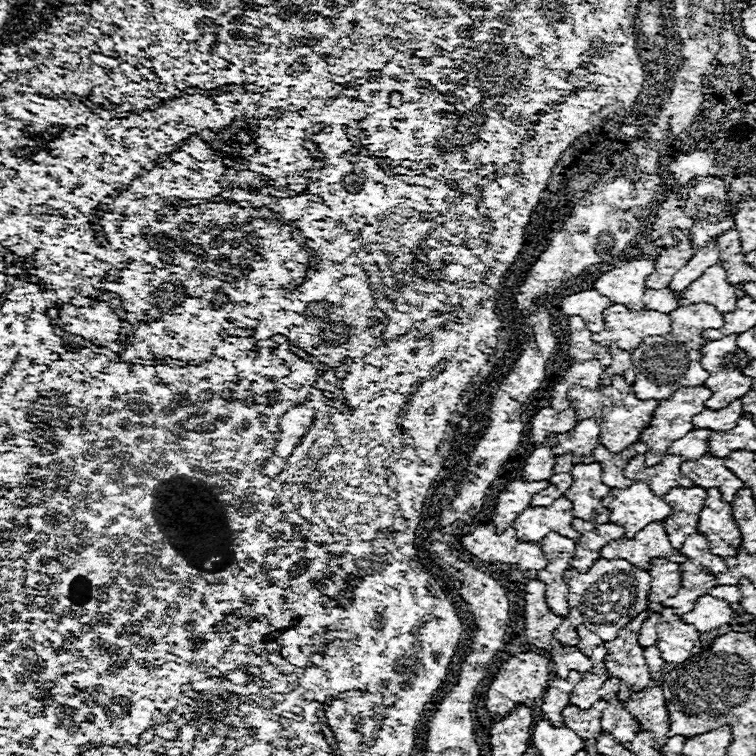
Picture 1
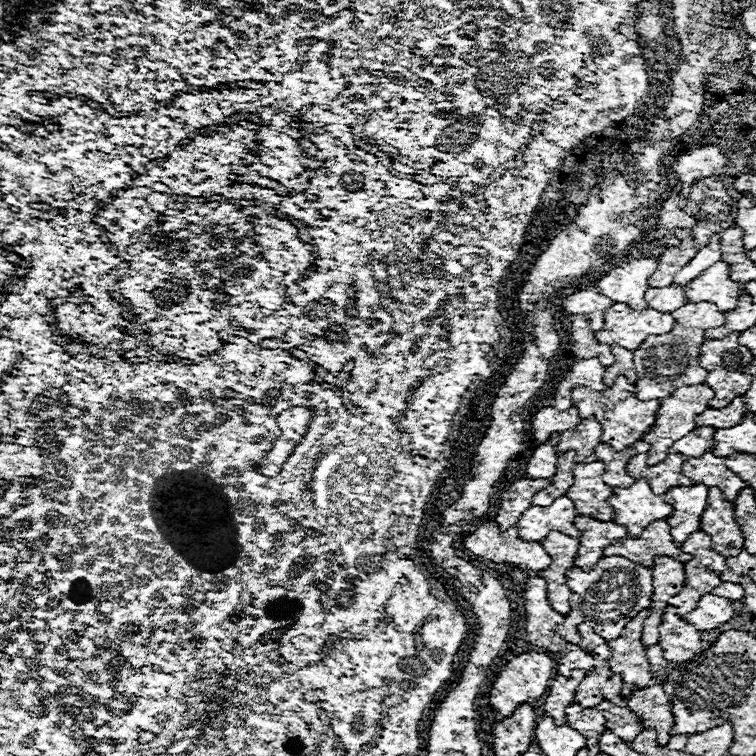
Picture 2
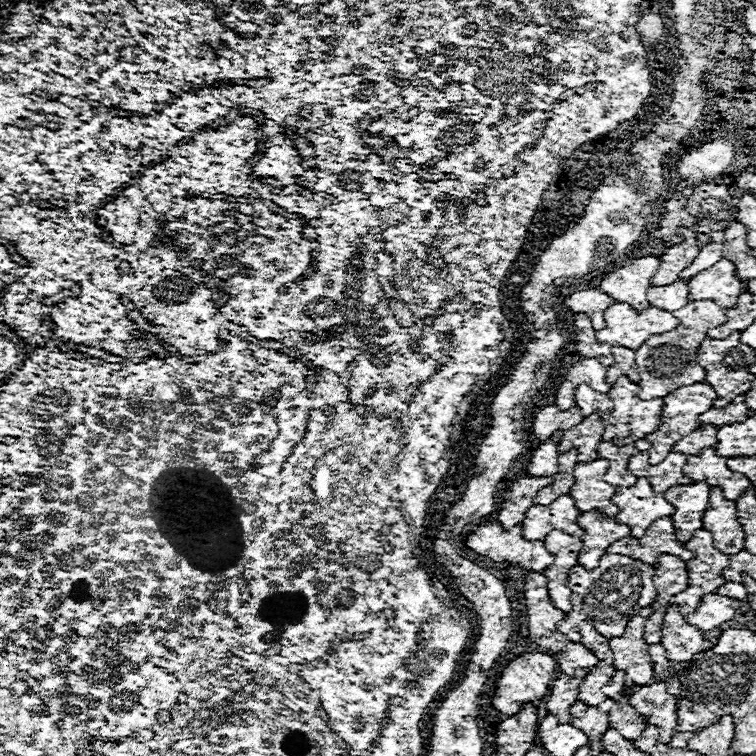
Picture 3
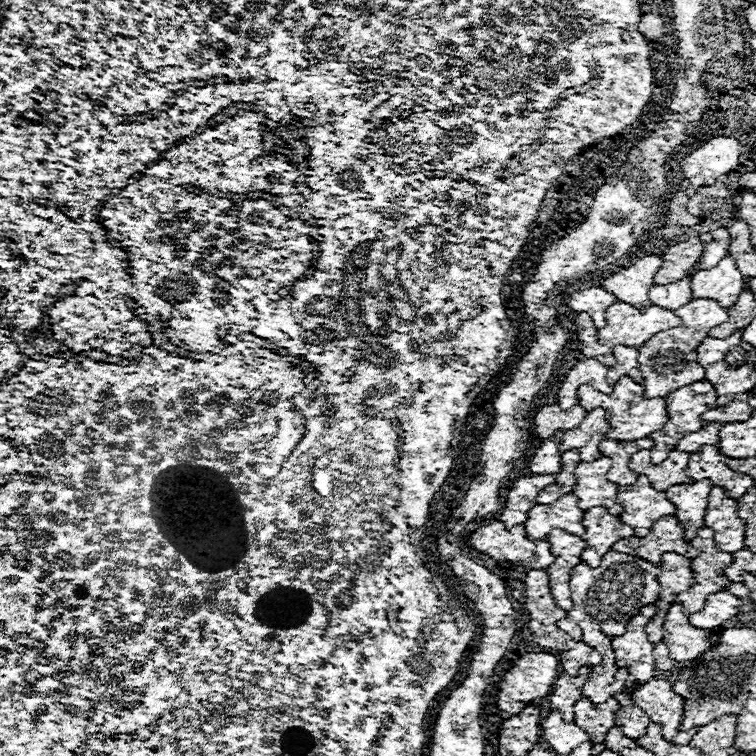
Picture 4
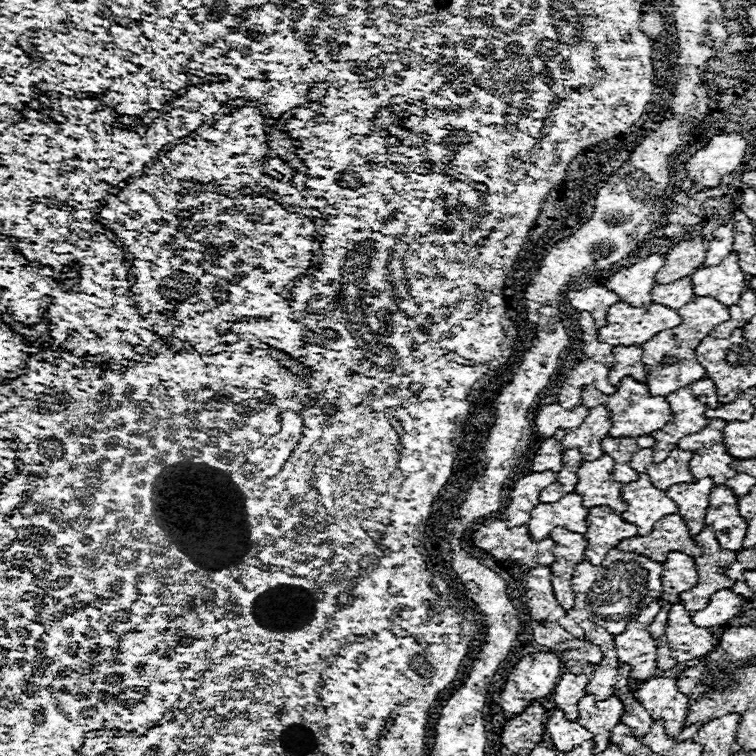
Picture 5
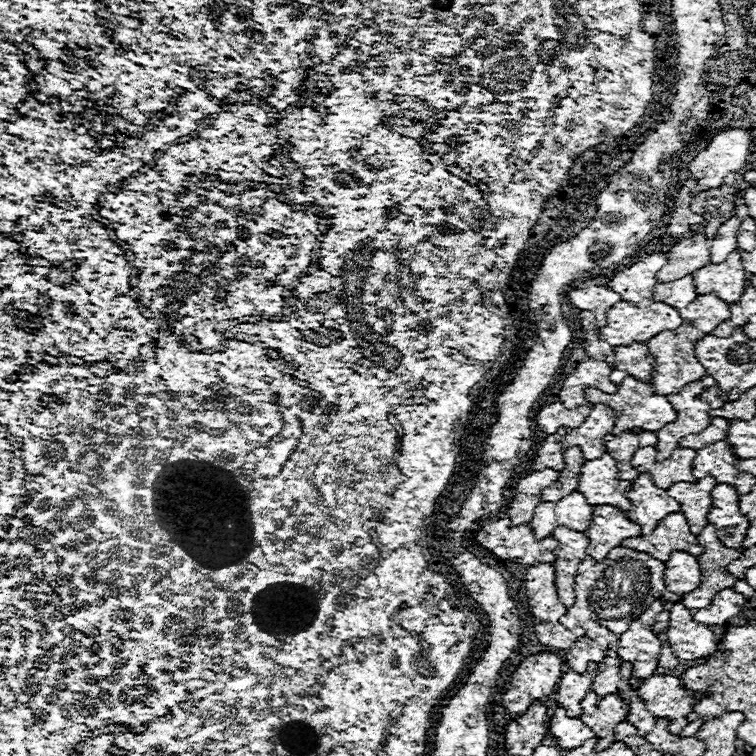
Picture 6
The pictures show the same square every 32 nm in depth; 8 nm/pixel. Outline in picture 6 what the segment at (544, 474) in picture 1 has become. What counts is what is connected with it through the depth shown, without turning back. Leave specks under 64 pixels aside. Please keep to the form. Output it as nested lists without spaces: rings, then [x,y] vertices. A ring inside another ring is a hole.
[[[560,428],[556,434],[548,436],[540,450],[538,450],[538,456],[534,458],[534,470],[546,470],[546,468],[552,468],[556,472],[560,472],[564,468],[564,448],[562,448],[562,438],[568,430],[566,428]]]

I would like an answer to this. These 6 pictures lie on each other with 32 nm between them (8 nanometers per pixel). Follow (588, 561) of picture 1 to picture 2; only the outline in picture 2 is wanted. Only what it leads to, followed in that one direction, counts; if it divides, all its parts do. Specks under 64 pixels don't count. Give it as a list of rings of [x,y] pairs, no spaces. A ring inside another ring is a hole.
[[[578,516],[574,526],[582,532],[580,550],[576,554],[574,566],[580,570],[590,570],[602,556],[602,550],[618,538],[626,538],[626,528],[614,522],[598,522],[592,518]]]

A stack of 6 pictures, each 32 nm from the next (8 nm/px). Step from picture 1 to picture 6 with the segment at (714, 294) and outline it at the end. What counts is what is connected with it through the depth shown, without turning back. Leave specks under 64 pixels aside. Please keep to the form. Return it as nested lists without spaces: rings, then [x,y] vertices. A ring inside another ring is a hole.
[[[734,250],[724,262],[708,264],[692,274],[696,294],[714,292],[724,302],[738,302],[746,288],[746,272],[740,264],[740,252]]]

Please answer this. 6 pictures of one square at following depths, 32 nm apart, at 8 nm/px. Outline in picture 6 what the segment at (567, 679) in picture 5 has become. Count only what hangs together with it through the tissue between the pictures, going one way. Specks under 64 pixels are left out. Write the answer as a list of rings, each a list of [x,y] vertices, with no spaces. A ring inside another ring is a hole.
[[[566,672],[560,680],[560,686],[556,688],[556,702],[560,708],[568,710],[568,716],[576,718],[580,716],[580,700],[588,694],[590,684],[594,680],[596,672],[584,672],[584,674],[576,674],[576,672]]]

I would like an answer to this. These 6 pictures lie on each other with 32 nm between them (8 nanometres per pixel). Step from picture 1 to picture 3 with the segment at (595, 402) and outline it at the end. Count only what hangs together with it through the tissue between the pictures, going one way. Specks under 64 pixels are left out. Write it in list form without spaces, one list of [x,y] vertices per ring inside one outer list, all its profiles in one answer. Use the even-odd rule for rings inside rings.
[[[620,376],[616,380],[616,384],[610,388],[610,392],[606,392],[606,394],[596,392],[588,386],[578,386],[574,390],[574,400],[576,400],[576,406],[582,410],[584,418],[590,416],[592,412],[600,414],[600,420],[604,422],[604,436],[602,438],[606,442],[612,442],[616,446],[626,446],[636,440],[642,440],[646,434],[650,434],[652,430],[658,428],[662,406],[664,406],[660,398],[640,400],[638,392],[640,392],[640,388],[636,384],[632,384],[626,376]]]

